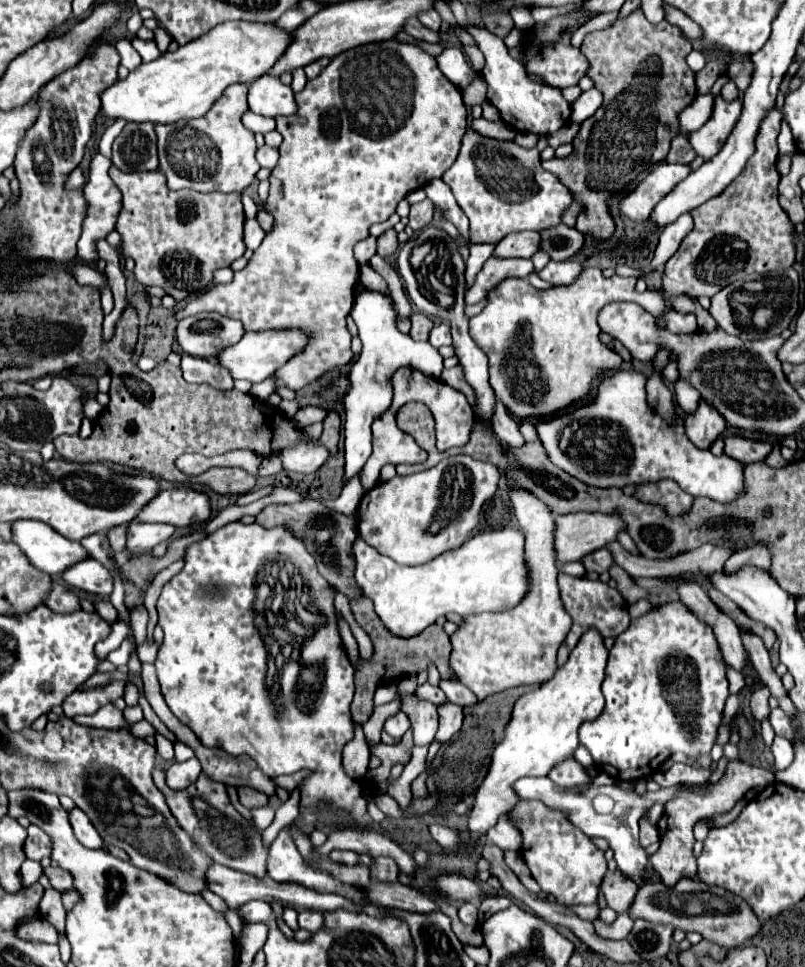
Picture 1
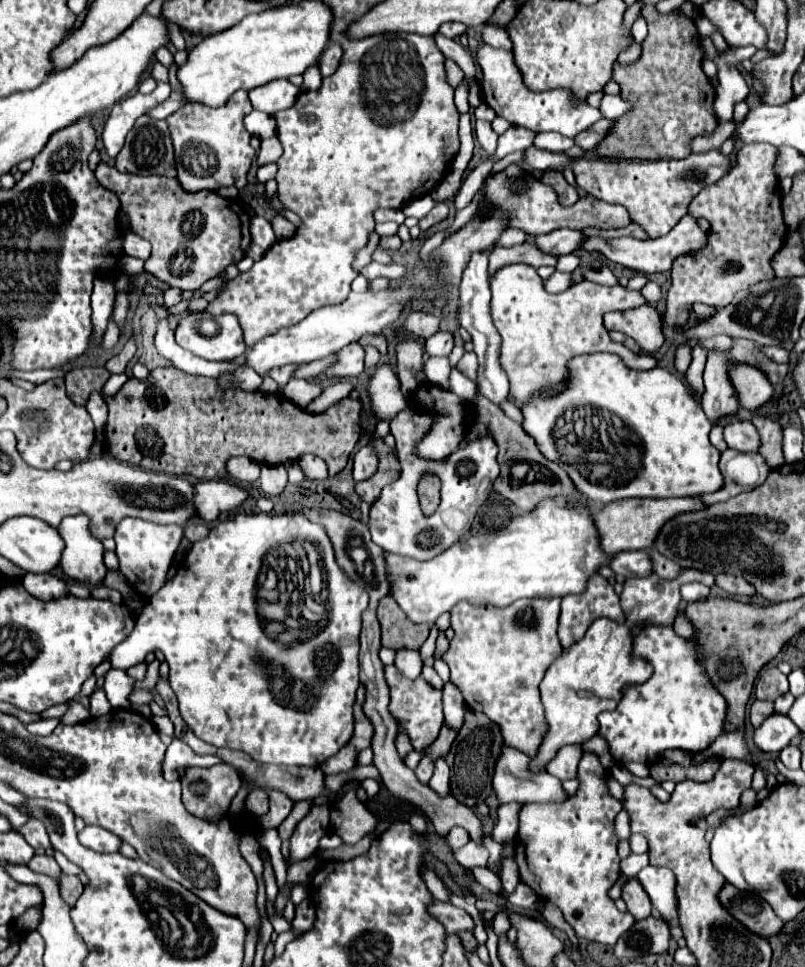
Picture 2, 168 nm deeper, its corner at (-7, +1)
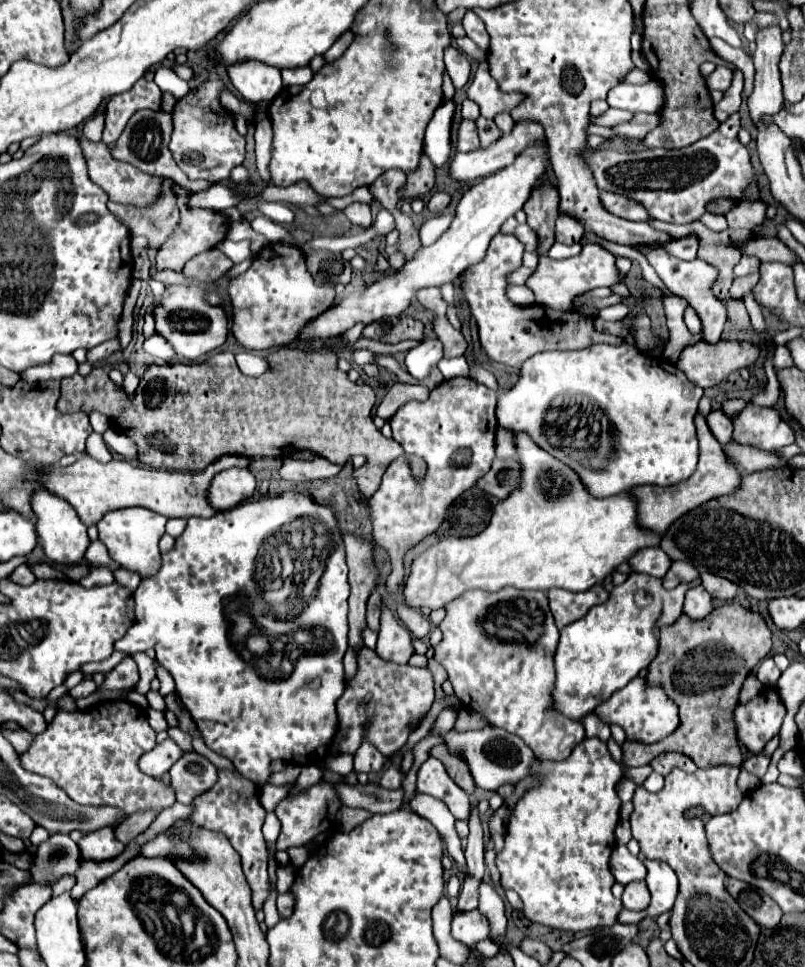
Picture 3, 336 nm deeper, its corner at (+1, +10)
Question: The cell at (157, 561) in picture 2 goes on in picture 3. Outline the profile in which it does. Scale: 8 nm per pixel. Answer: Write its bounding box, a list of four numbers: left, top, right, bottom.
[99,508,167,578]

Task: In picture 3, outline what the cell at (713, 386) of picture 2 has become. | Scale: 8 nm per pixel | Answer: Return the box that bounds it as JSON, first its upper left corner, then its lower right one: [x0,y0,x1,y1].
[641,248,727,342]

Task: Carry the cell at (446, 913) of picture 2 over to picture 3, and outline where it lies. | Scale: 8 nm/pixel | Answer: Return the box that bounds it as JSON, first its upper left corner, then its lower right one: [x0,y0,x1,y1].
[451,910,489,948]

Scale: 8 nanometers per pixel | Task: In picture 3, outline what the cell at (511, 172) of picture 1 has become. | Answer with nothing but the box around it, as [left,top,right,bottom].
[601,192,649,220]

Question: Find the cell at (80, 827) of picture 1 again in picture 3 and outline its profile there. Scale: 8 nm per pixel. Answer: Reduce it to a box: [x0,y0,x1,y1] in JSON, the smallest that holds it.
[79,828,123,860]

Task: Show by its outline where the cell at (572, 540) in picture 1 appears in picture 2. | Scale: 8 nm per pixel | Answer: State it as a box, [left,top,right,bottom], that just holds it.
[593,497,705,555]

